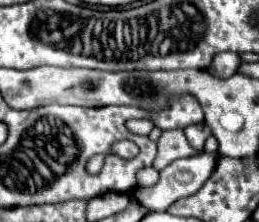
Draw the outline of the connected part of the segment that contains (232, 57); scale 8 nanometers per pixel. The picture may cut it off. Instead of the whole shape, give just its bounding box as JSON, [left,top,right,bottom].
[207,53,239,79]

